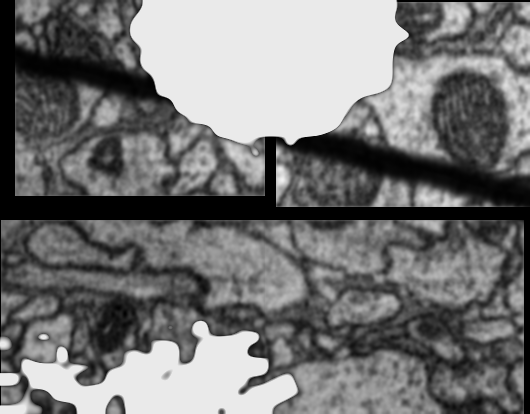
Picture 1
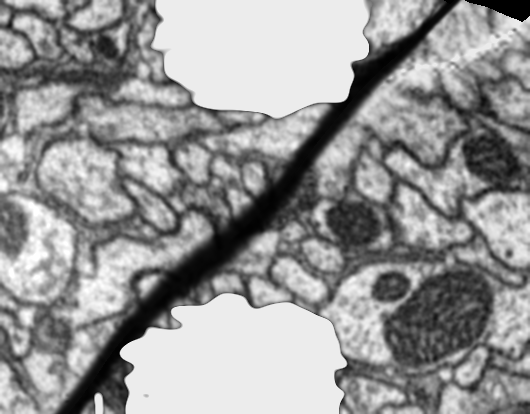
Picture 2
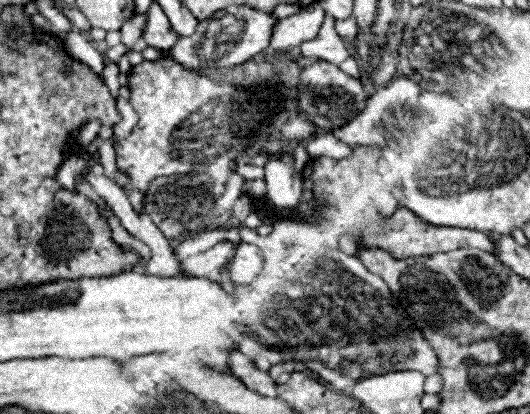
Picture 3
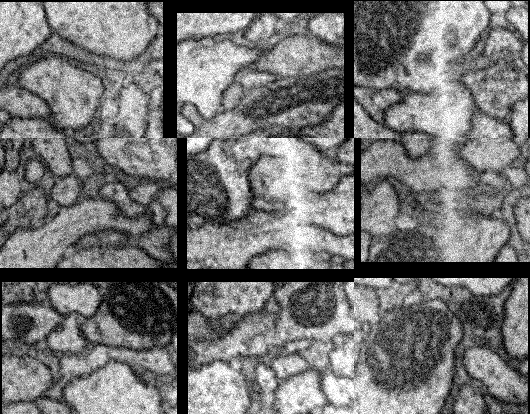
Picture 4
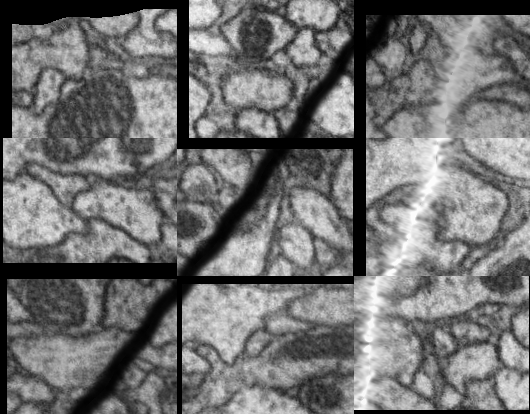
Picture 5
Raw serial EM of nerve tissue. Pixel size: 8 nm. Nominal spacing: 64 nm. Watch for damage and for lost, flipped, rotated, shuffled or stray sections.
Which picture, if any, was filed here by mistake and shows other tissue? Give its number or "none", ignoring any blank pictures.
3

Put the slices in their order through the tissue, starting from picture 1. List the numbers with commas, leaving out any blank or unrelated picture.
1, 2, 5, 4

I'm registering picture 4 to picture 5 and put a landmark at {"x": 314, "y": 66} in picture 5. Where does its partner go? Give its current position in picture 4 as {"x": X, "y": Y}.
{"x": 75, "y": 353}

